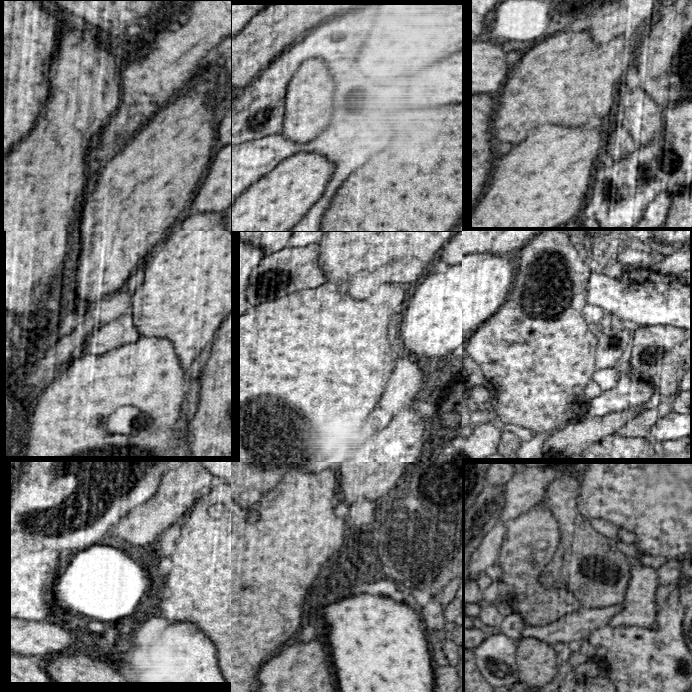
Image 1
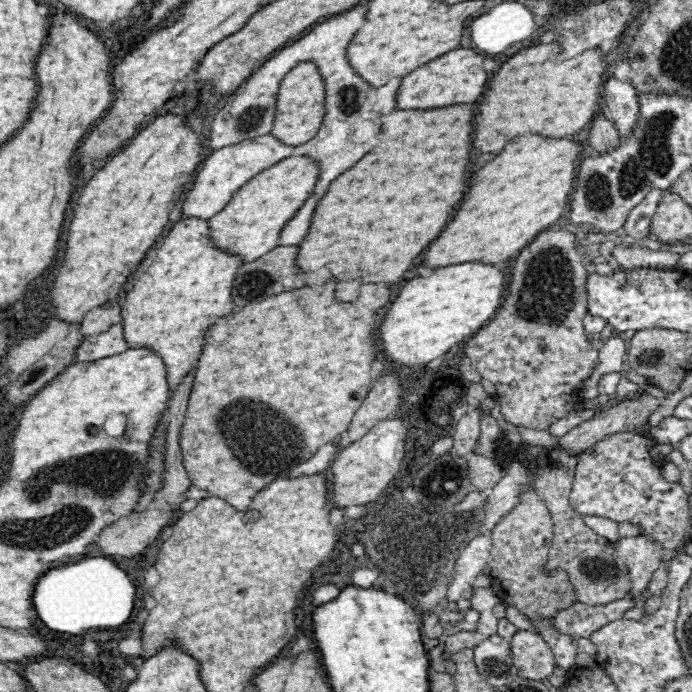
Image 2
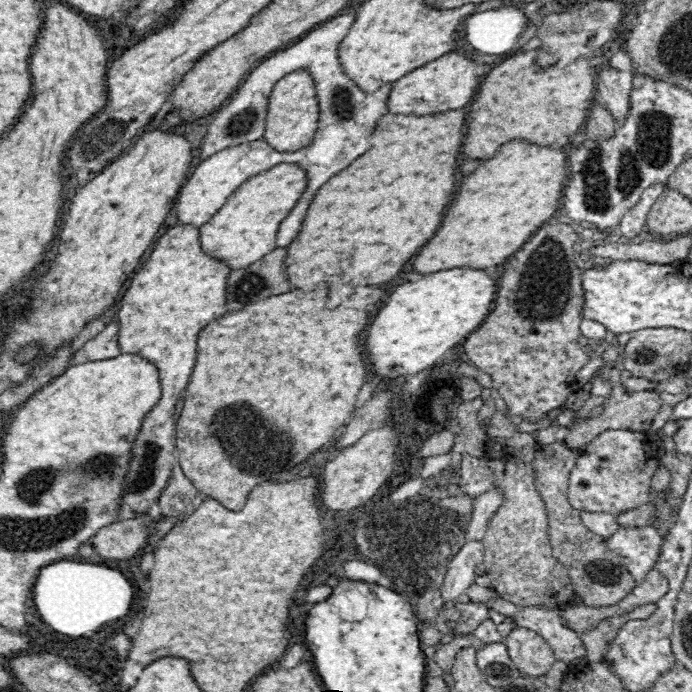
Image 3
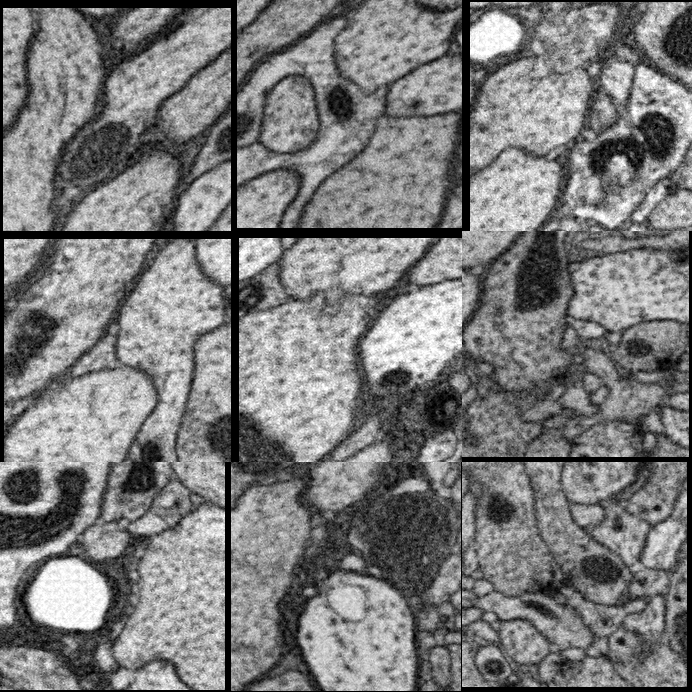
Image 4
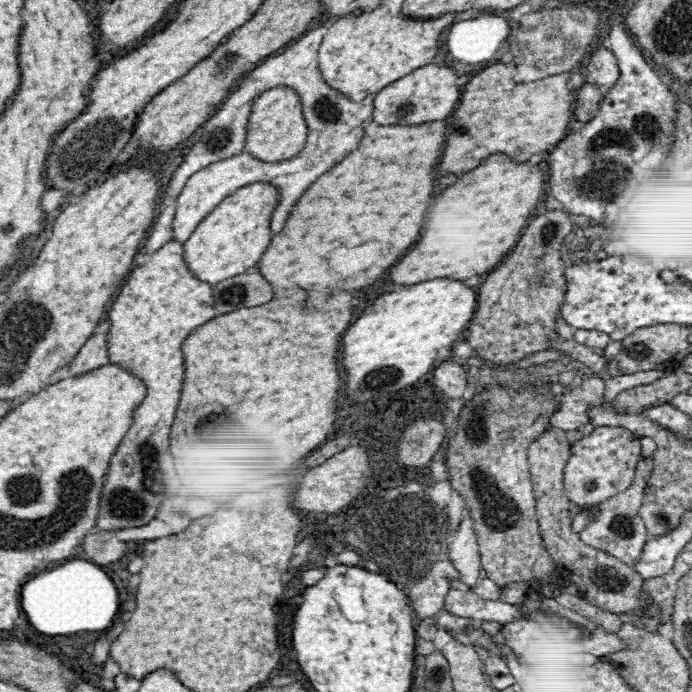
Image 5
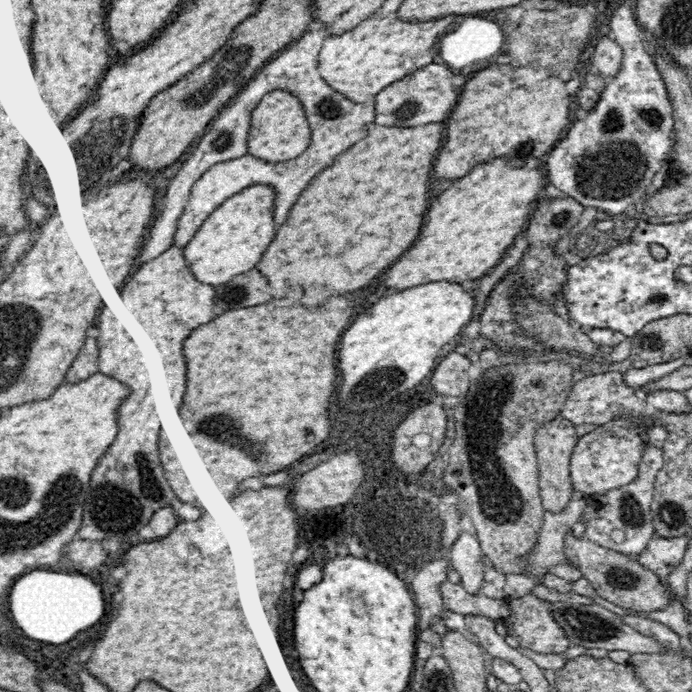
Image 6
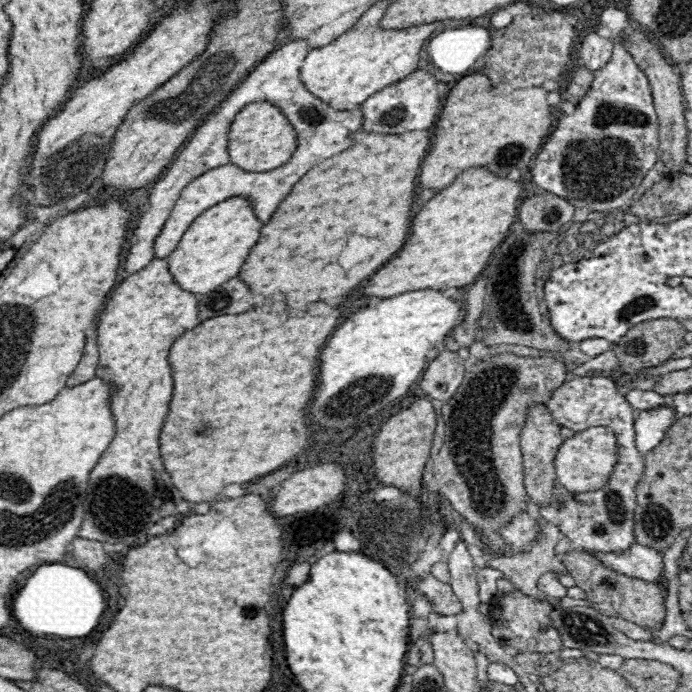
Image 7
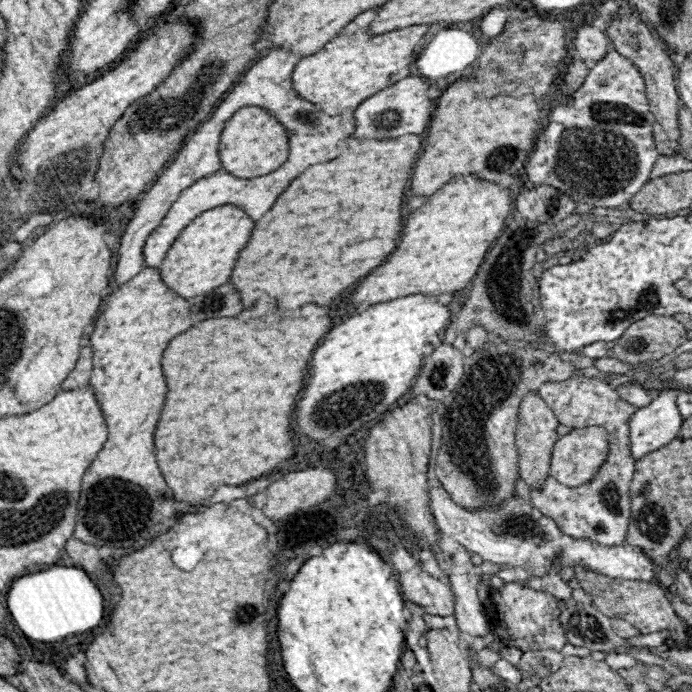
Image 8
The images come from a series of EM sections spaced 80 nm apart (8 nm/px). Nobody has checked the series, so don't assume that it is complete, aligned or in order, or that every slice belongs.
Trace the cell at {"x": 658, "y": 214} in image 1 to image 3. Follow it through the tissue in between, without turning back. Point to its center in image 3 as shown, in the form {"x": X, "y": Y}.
{"x": 632, "y": 226}

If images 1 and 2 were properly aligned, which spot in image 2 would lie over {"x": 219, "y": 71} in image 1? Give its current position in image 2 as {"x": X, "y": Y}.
{"x": 216, "y": 71}

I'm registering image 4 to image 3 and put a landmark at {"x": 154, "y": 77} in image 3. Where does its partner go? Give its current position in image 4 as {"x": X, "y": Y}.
{"x": 157, "y": 84}

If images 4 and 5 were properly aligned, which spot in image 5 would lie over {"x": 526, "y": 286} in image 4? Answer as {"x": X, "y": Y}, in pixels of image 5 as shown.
{"x": 530, "y": 291}

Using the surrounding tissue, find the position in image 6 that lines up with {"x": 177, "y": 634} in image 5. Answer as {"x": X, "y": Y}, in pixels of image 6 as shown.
{"x": 167, "y": 638}

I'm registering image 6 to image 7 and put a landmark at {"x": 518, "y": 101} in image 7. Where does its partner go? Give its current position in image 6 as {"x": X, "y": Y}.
{"x": 525, "y": 98}

